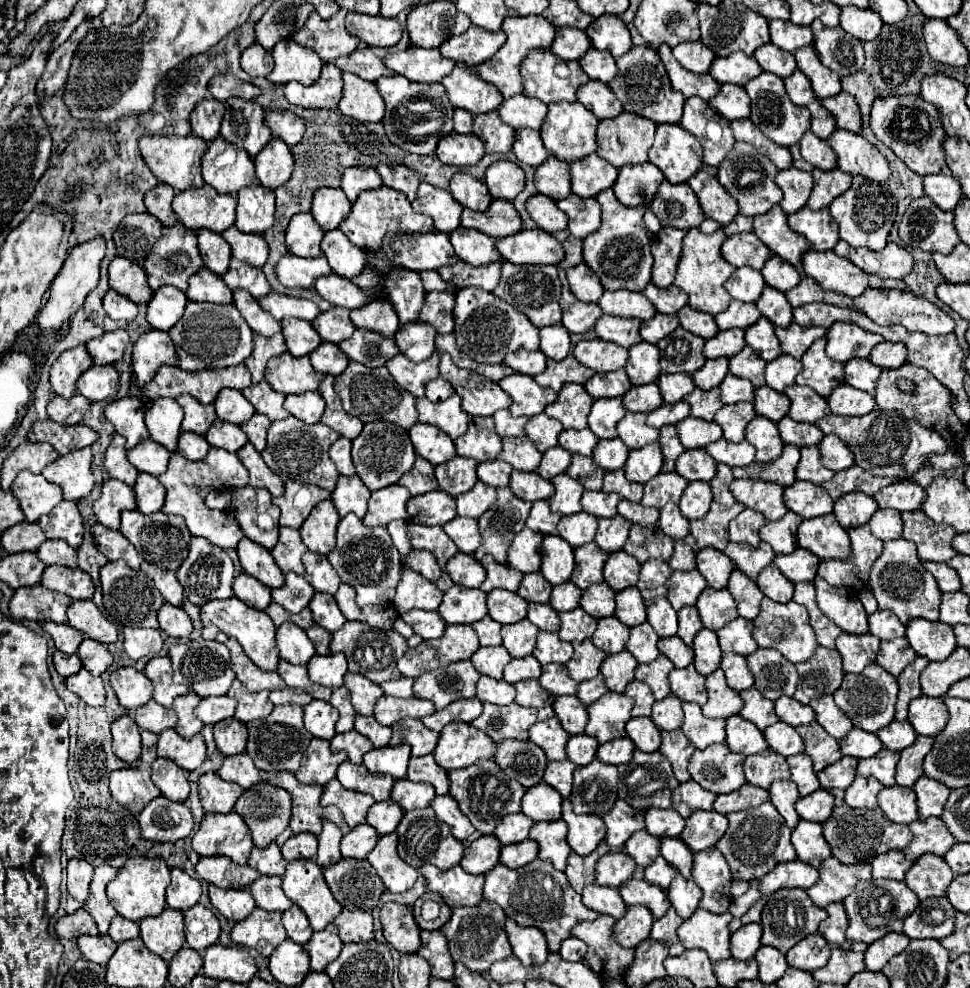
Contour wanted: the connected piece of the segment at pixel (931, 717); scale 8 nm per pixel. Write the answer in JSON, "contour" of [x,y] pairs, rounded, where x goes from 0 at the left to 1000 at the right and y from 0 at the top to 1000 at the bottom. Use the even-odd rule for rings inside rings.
{"contour":[[[946,704],[938,711],[936,731],[948,745],[967,745],[977,733],[977,717],[971,706]]]}

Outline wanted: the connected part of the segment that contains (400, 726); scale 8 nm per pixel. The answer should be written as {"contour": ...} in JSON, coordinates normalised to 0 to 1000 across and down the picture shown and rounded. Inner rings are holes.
{"contour":[[[419,727],[410,729],[410,733],[404,735],[404,749],[402,753],[421,753],[425,757],[425,765],[439,765],[445,763],[452,751],[452,741],[441,739],[433,729]]]}

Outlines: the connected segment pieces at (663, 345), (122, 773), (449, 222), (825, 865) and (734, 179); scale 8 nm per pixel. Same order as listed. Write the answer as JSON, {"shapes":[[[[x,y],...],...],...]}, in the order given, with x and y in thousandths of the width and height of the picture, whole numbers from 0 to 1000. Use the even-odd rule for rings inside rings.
{"shapes":[[[[697,332],[691,340],[678,346],[682,377],[685,379],[718,377],[728,366],[724,358],[724,350],[726,350],[726,344],[722,340],[715,340],[705,332]]],[[[126,777],[113,783],[113,804],[124,816],[142,826],[165,802],[159,798],[153,777]]],[[[433,186],[429,202],[425,204],[427,215],[441,217],[447,223],[447,233],[468,235],[474,229],[476,209],[466,200],[462,192],[447,190],[443,186]]],[[[854,866],[845,877],[845,891],[833,899],[835,911],[843,919],[852,919],[858,913],[868,913],[887,891],[897,891],[899,877],[893,874],[880,874],[870,877],[860,866]]],[[[759,144],[757,152],[748,158],[748,162],[740,170],[740,182],[761,202],[763,217],[781,219],[781,217],[788,217],[790,213],[794,213],[806,200],[806,194],[798,184],[800,174],[802,174],[800,168],[788,156],[784,156],[781,150],[777,150],[775,146],[769,146],[769,144]]]]}

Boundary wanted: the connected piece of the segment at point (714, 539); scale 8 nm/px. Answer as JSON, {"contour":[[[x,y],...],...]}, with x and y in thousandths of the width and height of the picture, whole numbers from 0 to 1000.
{"contour":[[[736,508],[732,512],[732,518],[726,524],[713,526],[711,540],[718,547],[718,557],[730,555],[730,553],[746,557],[751,551],[751,538],[748,538],[751,528],[765,516],[767,516],[767,512],[763,508],[759,508],[755,514],[748,514],[748,512]]]}

